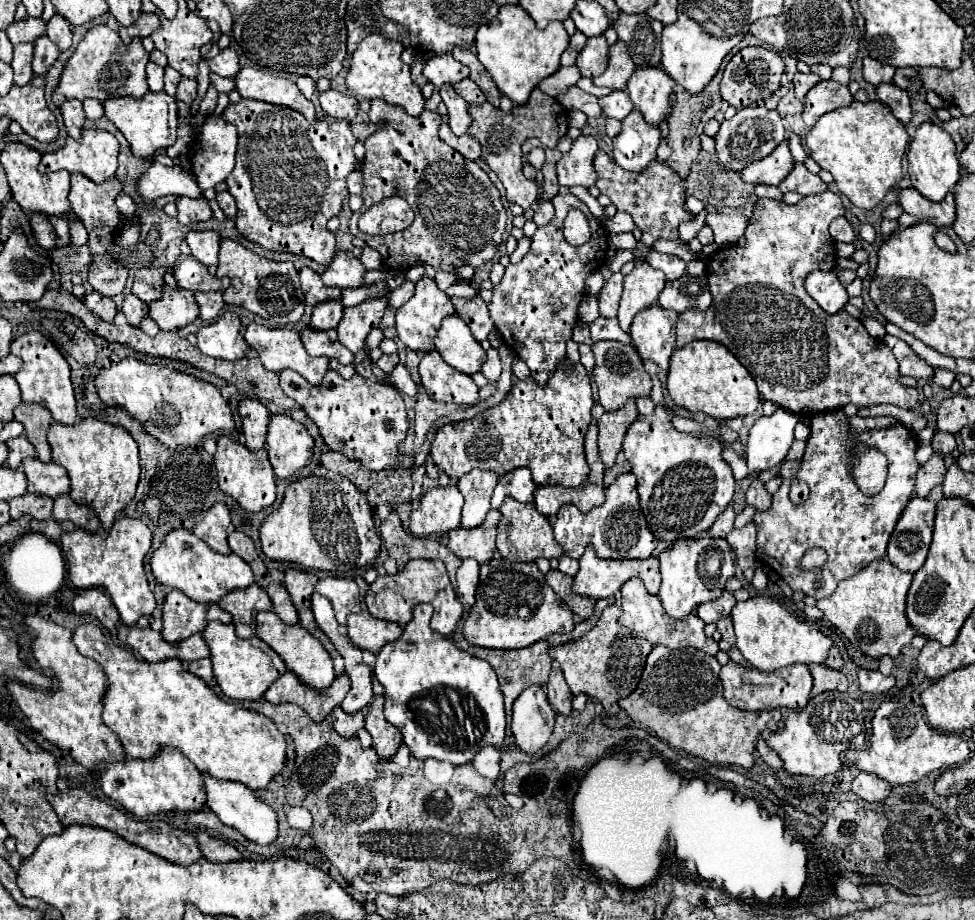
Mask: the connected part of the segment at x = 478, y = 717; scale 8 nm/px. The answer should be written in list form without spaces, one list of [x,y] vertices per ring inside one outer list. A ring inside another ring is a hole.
[[[418,604],[404,634],[380,650],[374,674],[384,686],[384,716],[402,732],[412,756],[464,766],[482,748],[502,746],[506,730],[504,698],[492,666],[458,650],[454,642],[434,632],[430,618],[432,606]]]

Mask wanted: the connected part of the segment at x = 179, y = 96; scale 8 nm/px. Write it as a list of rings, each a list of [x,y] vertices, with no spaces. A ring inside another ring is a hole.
[[[182,78],[182,82],[176,88],[176,100],[186,102],[186,104],[192,104],[194,98],[196,98],[196,80]]]

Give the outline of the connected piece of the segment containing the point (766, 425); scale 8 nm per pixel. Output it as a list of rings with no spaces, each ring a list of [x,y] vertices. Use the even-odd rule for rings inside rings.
[[[778,408],[772,416],[762,416],[752,426],[746,440],[746,464],[750,474],[764,472],[784,462],[790,444],[794,442],[794,426],[798,416]]]

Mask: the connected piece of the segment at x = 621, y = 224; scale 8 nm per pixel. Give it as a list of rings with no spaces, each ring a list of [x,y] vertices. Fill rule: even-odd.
[[[616,212],[616,216],[608,222],[608,232],[614,232],[614,234],[632,232],[632,228],[634,228],[634,222],[628,212]]]

